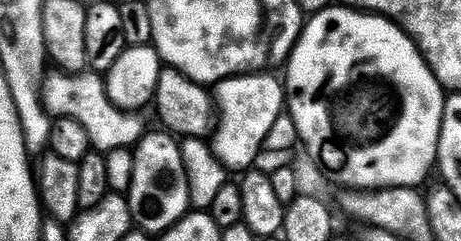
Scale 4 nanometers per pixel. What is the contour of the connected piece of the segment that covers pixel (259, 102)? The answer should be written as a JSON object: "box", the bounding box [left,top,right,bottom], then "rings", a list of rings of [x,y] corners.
{"box":[211,72,287,171],"rings":[[[268,72],[250,73],[248,75],[238,75],[236,77],[228,77],[226,81],[219,81],[215,86],[215,131],[217,134],[211,138],[211,150],[225,166],[226,170],[248,171],[254,168],[256,156],[263,149],[264,140],[270,135],[275,121],[282,115],[287,105],[287,94],[284,84],[280,80],[277,81],[273,77],[268,77]]]}

